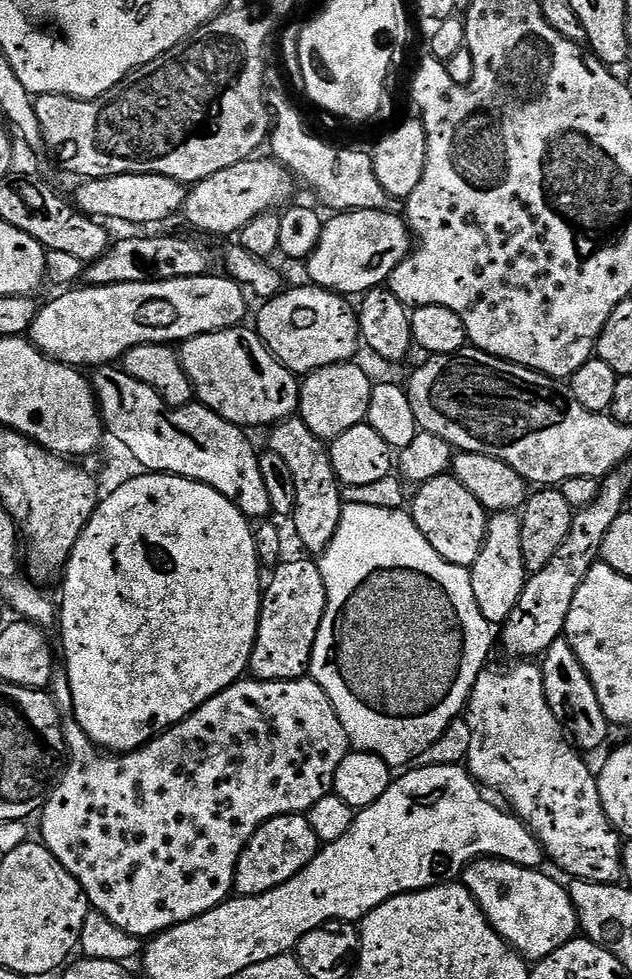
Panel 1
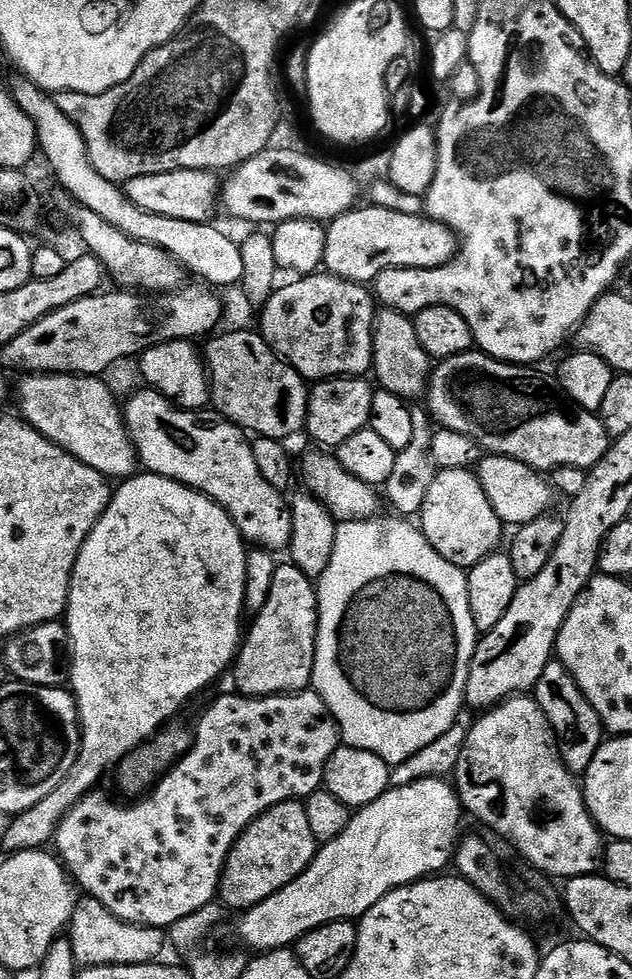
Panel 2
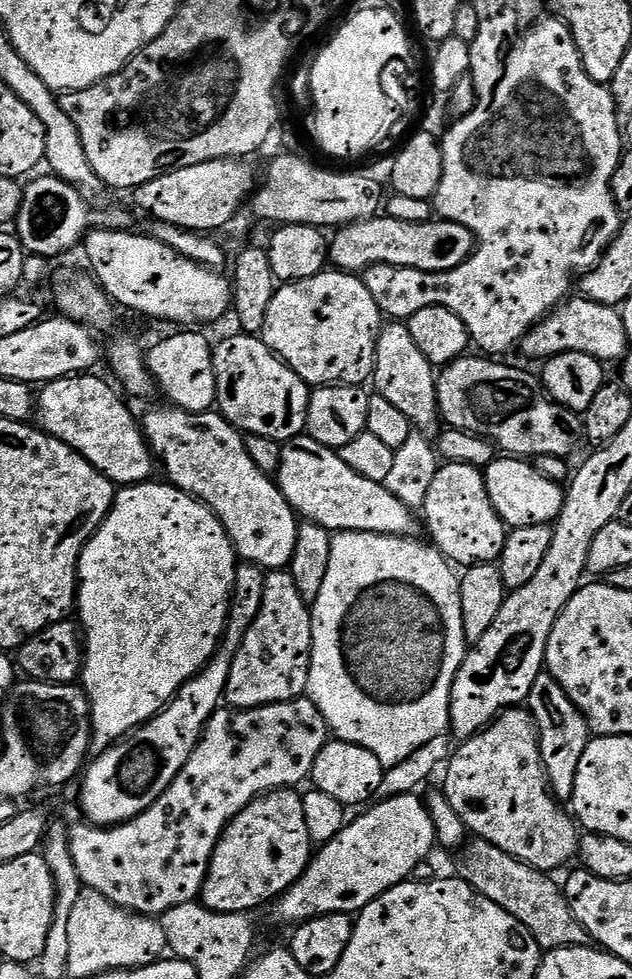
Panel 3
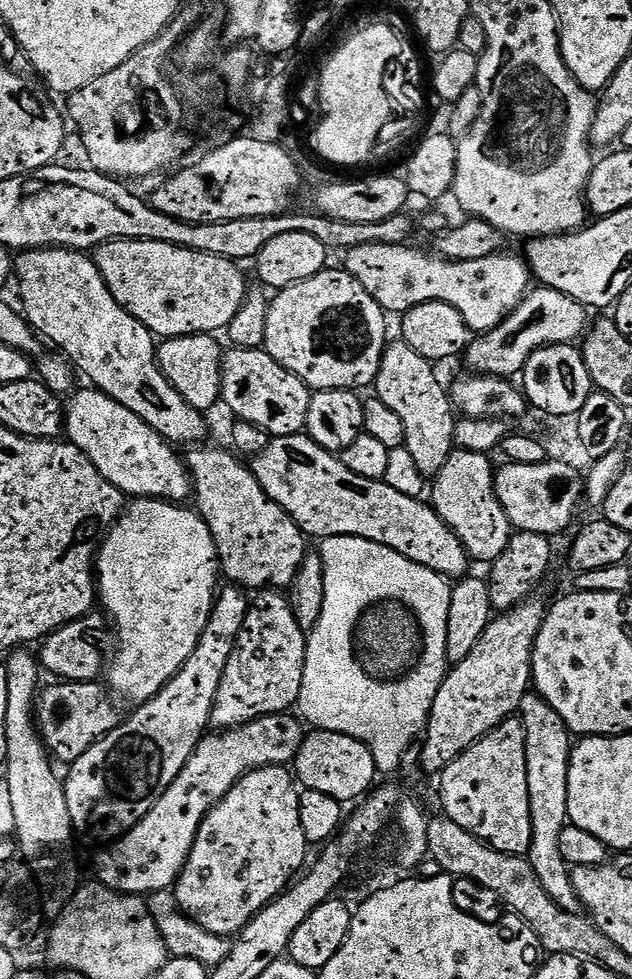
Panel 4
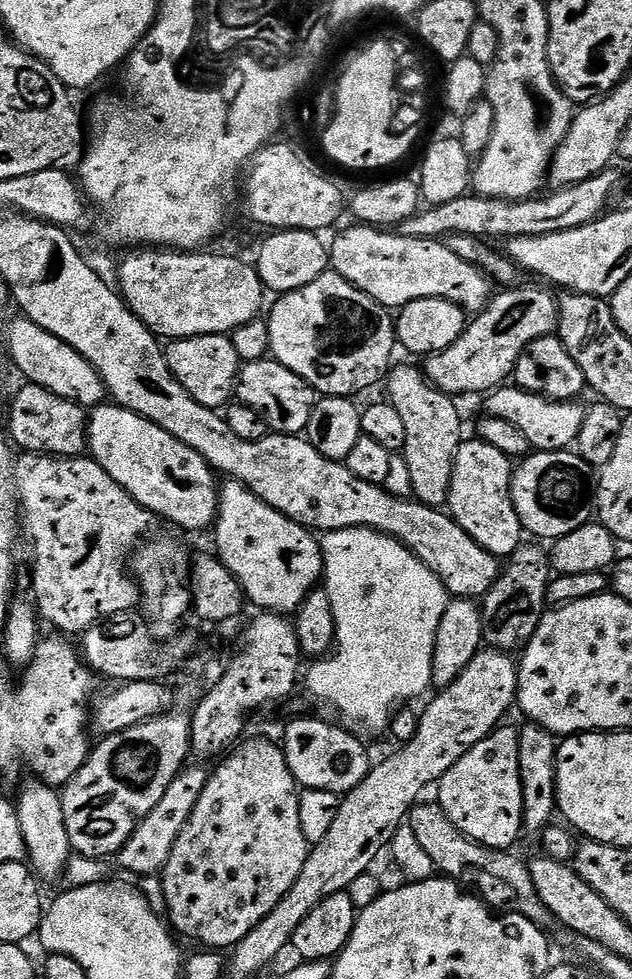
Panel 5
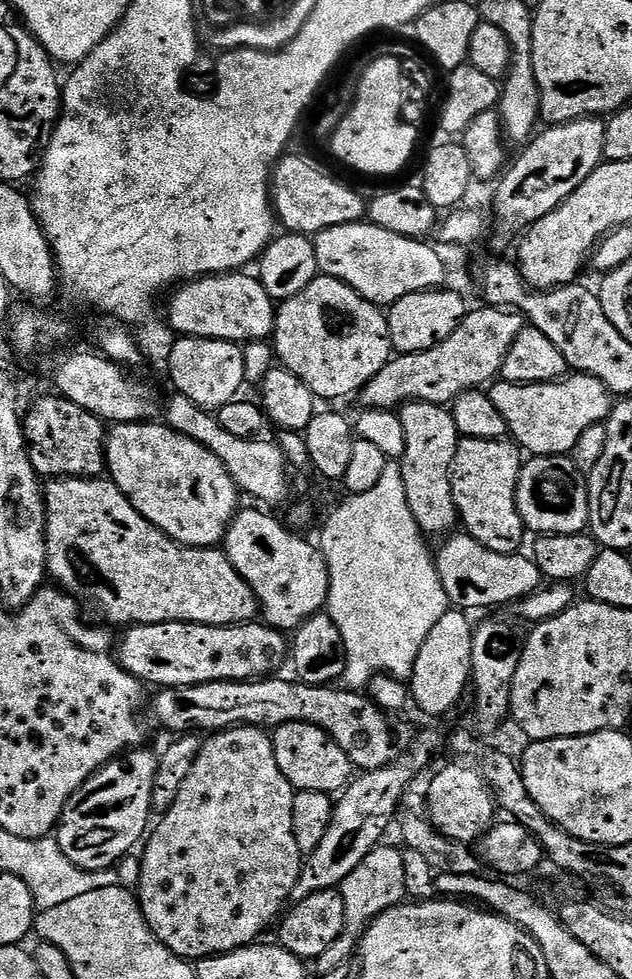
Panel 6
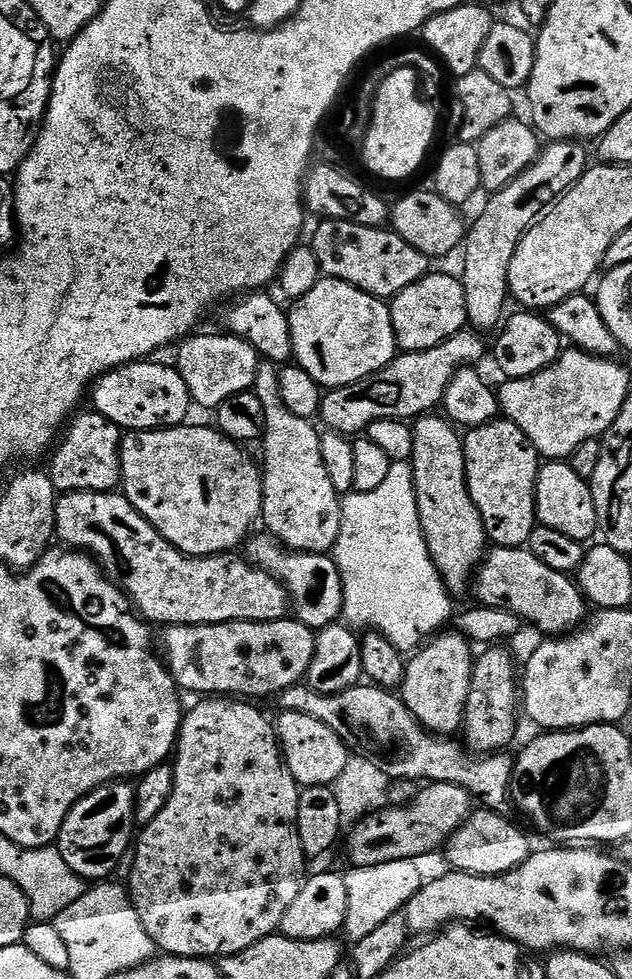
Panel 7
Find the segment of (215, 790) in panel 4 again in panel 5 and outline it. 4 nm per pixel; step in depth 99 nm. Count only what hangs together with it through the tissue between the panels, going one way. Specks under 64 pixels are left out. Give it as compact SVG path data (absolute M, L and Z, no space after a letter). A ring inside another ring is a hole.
M190 766L176 776L174 782L170 782L166 794L162 794L162 802L158 802L158 806L154 806L154 810L146 814L146 818L136 827L132 837L119 850L118 861L120 860L121 866L126 871L133 872L136 878L163 873L166 862L170 858L170 850L174 850L174 842L178 834L182 834L209 775L207 767Z

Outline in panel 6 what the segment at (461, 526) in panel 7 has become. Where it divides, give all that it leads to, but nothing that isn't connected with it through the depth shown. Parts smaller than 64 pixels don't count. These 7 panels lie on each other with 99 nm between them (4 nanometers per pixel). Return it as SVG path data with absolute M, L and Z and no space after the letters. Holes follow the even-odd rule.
M413 402L411 404L405 404L399 409L400 417L402 418L402 427L406 429L406 454L404 455L402 463L399 465L400 477L404 483L404 489L406 490L406 500L410 506L410 510L414 514L416 524L420 527L421 533L429 534L433 532L434 535L443 537L445 534L451 533L452 528L458 524L458 511L456 508L455 496L452 493L452 464L456 461L456 451L460 445L462 439L458 426L454 426L454 418L452 417L451 411L447 407L438 404L421 404L419 402Z

